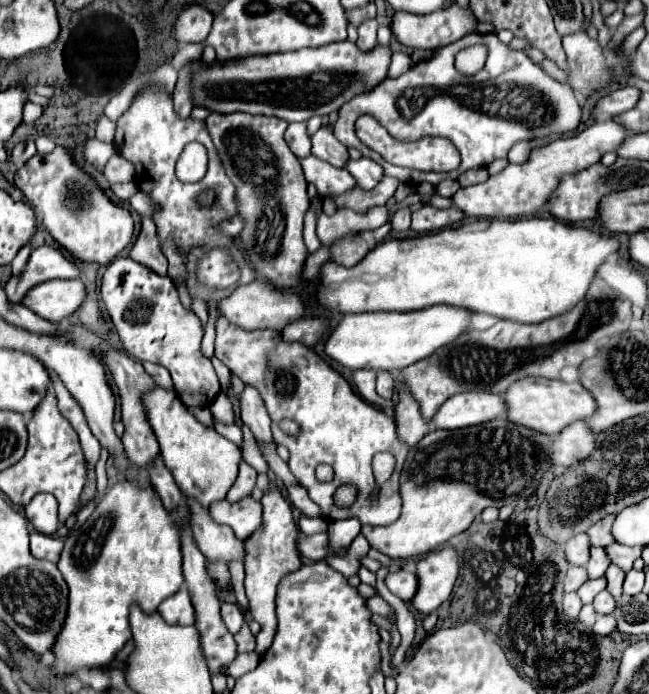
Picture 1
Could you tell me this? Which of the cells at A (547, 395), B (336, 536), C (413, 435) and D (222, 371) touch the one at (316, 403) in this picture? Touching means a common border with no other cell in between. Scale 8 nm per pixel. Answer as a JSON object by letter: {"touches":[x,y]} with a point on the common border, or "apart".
{"A":"apart","B":{"touches":[347,518]},"C":{"touches":[398,434]},"D":{"touches":[222,362]}}

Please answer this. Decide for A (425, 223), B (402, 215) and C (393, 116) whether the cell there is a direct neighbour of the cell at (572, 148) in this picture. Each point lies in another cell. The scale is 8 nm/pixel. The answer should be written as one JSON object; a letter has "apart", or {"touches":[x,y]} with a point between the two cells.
{"A":{"touches":[460,210]},"B":"apart","C":{"touches":[568,134]}}

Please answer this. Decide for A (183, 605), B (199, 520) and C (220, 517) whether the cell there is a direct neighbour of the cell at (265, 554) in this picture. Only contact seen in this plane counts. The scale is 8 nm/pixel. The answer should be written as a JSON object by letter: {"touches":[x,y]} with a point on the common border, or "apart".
{"A":"apart","B":{"touches":[244,551]},"C":{"touches":[260,524]}}

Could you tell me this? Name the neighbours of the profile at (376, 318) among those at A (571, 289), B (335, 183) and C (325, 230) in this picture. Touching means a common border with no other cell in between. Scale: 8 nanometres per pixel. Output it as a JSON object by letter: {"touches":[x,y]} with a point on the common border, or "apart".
{"A":{"touches":[410,311]},"B":"apart","C":"apart"}

